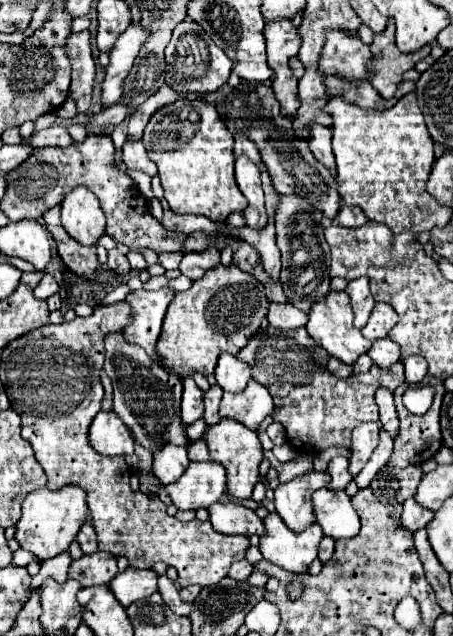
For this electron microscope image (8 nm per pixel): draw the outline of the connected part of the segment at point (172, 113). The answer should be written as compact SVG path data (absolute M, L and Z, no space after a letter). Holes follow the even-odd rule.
M180 97L176 103L156 111L144 129L142 143L148 157L158 165L164 197L174 213L194 213L214 221L226 221L230 213L246 209L246 197L234 181L234 135L222 123L216 107L204 99ZM170 119L174 119L176 125Z

